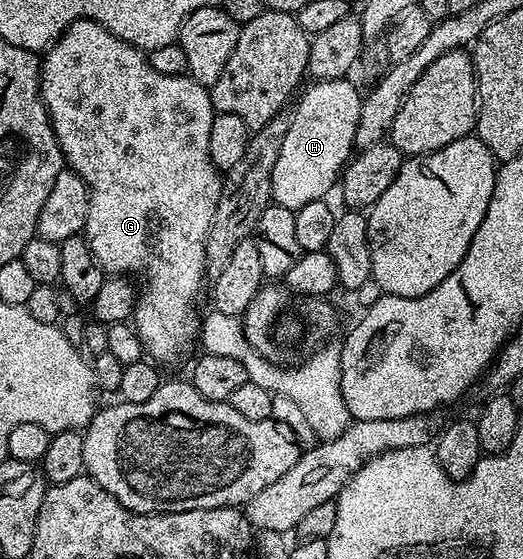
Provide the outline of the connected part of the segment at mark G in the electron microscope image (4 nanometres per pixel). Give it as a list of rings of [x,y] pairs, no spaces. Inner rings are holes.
[[[77,19],[57,38],[57,42],[44,52],[41,59],[41,99],[45,102],[45,108],[53,126],[53,135],[59,141],[68,170],[74,171],[89,186],[89,216],[85,222],[83,234],[89,240],[91,253],[96,257],[97,264],[114,276],[134,277],[133,275],[137,275],[142,285],[141,287],[139,285],[137,305],[133,309],[131,323],[141,341],[144,354],[158,364],[175,362],[180,355],[187,354],[192,347],[195,347],[195,340],[199,335],[199,319],[198,316],[193,316],[193,302],[196,301],[197,294],[201,291],[201,282],[206,282],[207,279],[205,238],[208,230],[211,229],[216,206],[219,205],[223,178],[222,172],[218,171],[209,156],[211,121],[215,112],[213,103],[209,100],[208,90],[202,83],[196,83],[195,80],[190,79],[188,74],[155,73],[155,69],[151,69],[146,52],[115,37],[106,27],[93,19]]]

